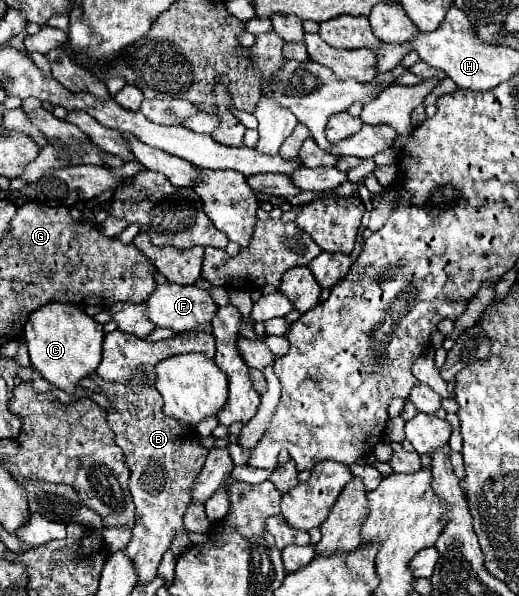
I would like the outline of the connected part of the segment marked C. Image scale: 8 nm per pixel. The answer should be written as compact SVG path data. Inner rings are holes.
M49 302L29 314L23 328L23 338L29 348L31 364L49 380L53 386L73 394L77 382L93 372L101 362L103 324L95 322L85 310L71 302Z

